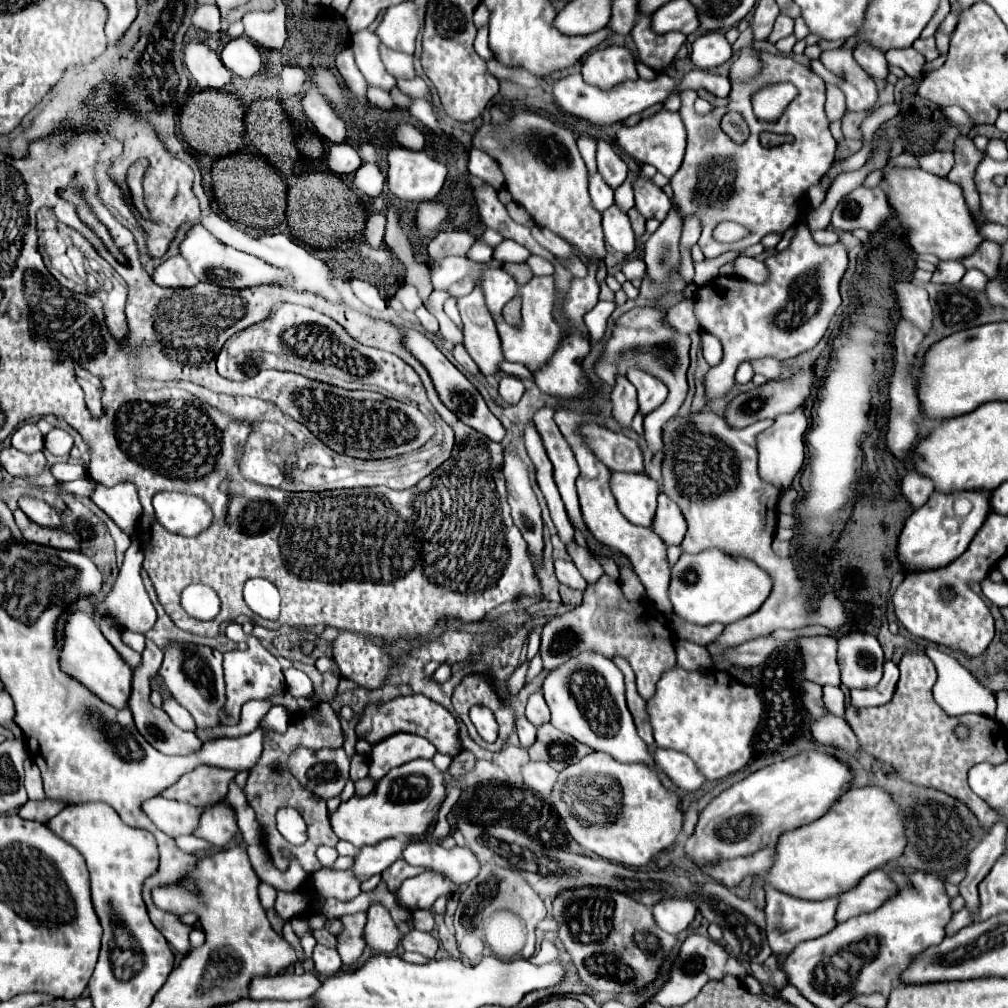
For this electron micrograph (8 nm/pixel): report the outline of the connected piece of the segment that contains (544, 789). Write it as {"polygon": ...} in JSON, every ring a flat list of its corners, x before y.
{"polygon":[[529,761,521,771,523,771,525,783,543,795,549,795,557,783,557,771,543,761,537,761,537,763]]}

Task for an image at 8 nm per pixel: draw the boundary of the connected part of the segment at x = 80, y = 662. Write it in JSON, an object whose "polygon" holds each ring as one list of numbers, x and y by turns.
{"polygon":[[73,611,63,627,63,647,59,653,59,665,63,673,81,681,91,693,95,693,101,701,121,709,127,707,127,699,131,695,131,667,125,665,121,655,113,649,113,645,103,637,99,625,85,611]]}

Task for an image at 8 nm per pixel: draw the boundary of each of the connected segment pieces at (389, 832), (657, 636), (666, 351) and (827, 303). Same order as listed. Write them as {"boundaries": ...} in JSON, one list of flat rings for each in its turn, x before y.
{"boundaries":[[[409,761,391,769,381,781,377,781,373,793,367,797,351,797,347,803,341,803,339,809,331,813,331,827,339,839,345,839,355,847,377,845,379,841,397,835,419,837,433,823,445,797,443,771,439,771,433,761]],[[603,575,597,583,589,585,583,603,551,619,541,631,541,659,543,669,553,671,567,659,577,657,581,651,595,651,603,657,623,657,635,671,637,691,643,699,655,695,659,677,675,667,675,635,671,633,669,619,655,609,653,603,627,601,617,585,617,579]],[[637,307,619,317,619,321,613,329,613,335,609,337,609,341,605,345,603,355,595,363,595,373,609,385,615,385,615,377,619,373,627,373,629,367,639,367,639,369,645,369,645,371,657,375,669,387,669,395,667,395,665,403,647,415,645,439,653,453,657,453,663,445,663,441,661,441,663,425,671,417,677,415,677,409,681,407,683,399,687,397,687,377,685,375,687,375,687,367,689,367,689,345,691,345,691,339,687,335,673,331,665,323,665,313,661,313,657,309]],[[801,223,797,227,797,235,795,235,791,247,765,261,765,265,771,273,767,283,757,285,757,283,749,283,749,281,741,279,739,275,735,275,735,277,715,277,707,285,699,287,699,291,693,299,699,325,703,331,709,331,715,337,719,337,723,351,725,351,723,361,717,367,711,367,709,373,705,375,707,403,711,403,713,399,725,397,733,389,733,375,741,361,763,359,763,357,775,357,775,359,783,361,783,359,789,359,803,351,813,349,819,343,819,339,823,337,823,333,827,331,829,321,833,319,837,307,841,305,839,281,847,269,847,263,849,263,847,249,841,241,831,247,821,247,813,241,807,225]]]}

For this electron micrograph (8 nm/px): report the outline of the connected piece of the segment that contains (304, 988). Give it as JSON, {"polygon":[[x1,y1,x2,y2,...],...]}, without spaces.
{"polygon":[[279,973,277,977,257,977,249,985,249,997,257,995,293,995,293,999,307,999,321,987,321,979,313,973]]}

